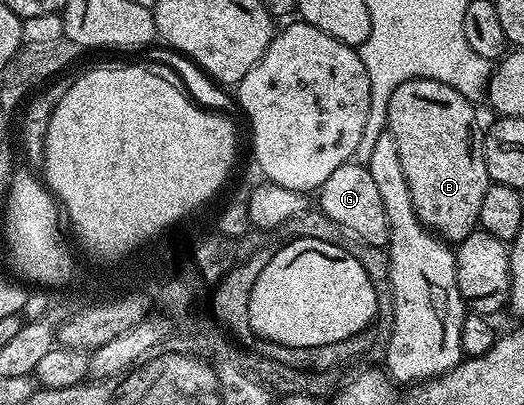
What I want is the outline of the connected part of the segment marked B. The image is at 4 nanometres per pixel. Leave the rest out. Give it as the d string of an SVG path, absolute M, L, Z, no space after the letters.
M413 78L404 81L388 100L386 128L399 147L399 159L411 191L412 205L420 221L450 243L459 243L478 226L483 196L490 187L486 167L485 139L477 123L474 104L453 87L437 80Z

